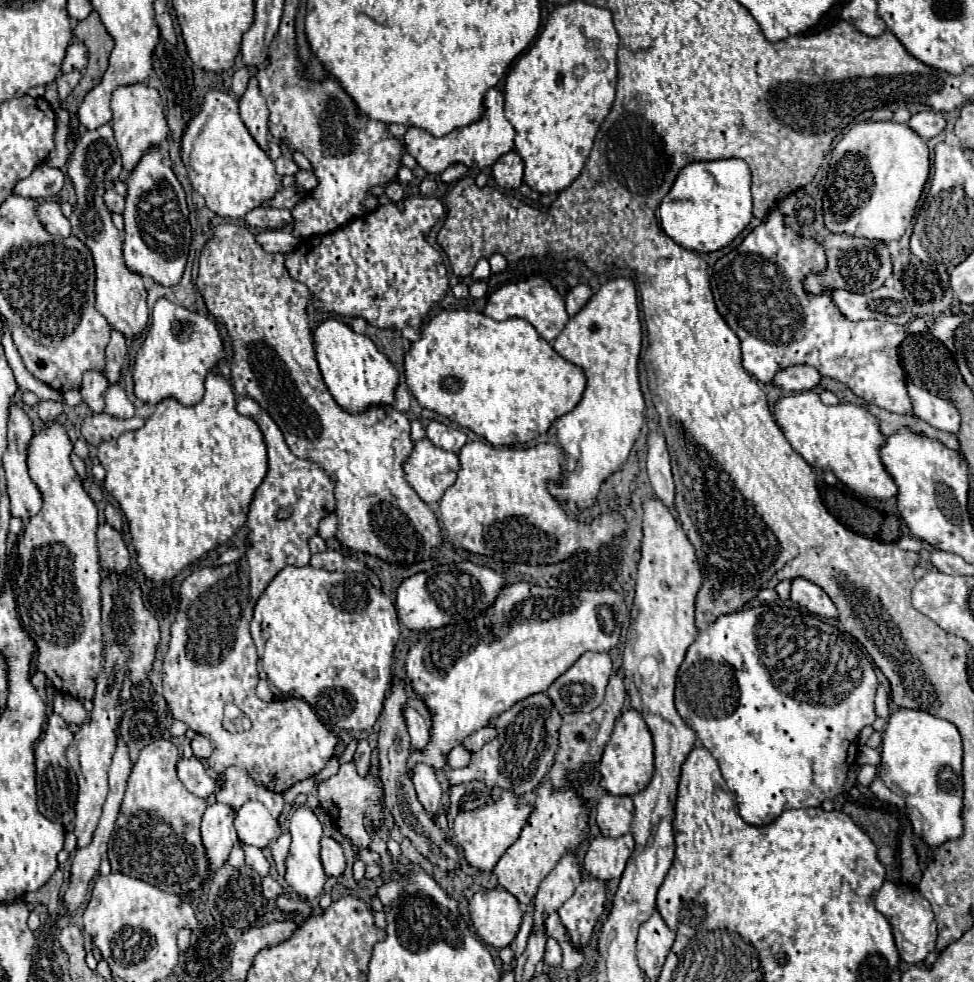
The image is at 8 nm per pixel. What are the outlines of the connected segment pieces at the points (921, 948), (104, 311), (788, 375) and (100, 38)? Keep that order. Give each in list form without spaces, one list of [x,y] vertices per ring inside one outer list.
[[[883,883],[875,897],[875,907],[879,913],[883,913],[893,929],[893,937],[899,949],[899,957],[909,965],[919,965],[925,961],[925,957],[935,949],[937,941],[937,921],[931,911],[929,901],[911,885],[899,885],[899,883]]]
[[[109,125],[99,127],[97,131],[85,133],[71,159],[69,159],[69,177],[73,181],[77,193],[77,207],[71,213],[69,221],[73,227],[73,235],[77,235],[93,253],[95,271],[97,271],[97,311],[109,321],[113,329],[117,329],[123,337],[137,339],[147,327],[149,309],[147,309],[147,291],[143,287],[143,279],[137,273],[131,273],[123,263],[123,233],[119,233],[111,221],[111,213],[103,203],[103,193],[107,187],[113,187],[113,181],[123,171],[121,155],[113,137],[113,129]]]
[[[793,365],[787,369],[781,369],[773,377],[773,385],[785,391],[809,391],[819,385],[821,375],[817,369],[809,365]]]
[[[95,11],[87,19],[79,21],[79,25],[75,27],[75,35],[89,49],[89,65],[85,69],[83,83],[99,83],[99,79],[107,71],[107,59],[109,51],[113,49],[113,37],[107,33]]]

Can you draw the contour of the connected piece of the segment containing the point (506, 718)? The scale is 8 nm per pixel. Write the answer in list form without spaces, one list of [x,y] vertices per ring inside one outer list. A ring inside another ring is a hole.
[[[535,693],[501,713],[493,725],[497,729],[497,737],[485,743],[479,751],[473,751],[467,767],[447,771],[449,783],[457,785],[467,781],[481,781],[489,787],[511,791],[517,797],[533,793],[549,773],[557,753],[557,737],[561,727],[559,711],[555,709],[553,701],[549,701],[547,693]]]

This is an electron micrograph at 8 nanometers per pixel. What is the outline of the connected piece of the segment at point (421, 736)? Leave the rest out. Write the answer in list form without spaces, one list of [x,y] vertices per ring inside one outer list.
[[[405,707],[403,709],[403,719],[411,737],[411,745],[417,749],[423,749],[429,741],[429,723],[413,709],[413,707]]]

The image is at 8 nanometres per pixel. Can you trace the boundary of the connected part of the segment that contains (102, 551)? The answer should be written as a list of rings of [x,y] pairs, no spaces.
[[[99,523],[97,545],[105,575],[121,575],[129,569],[129,551],[123,543],[121,533],[109,523]]]

